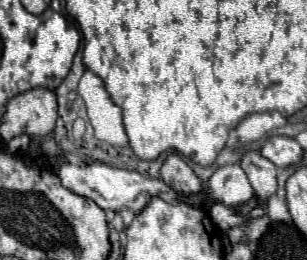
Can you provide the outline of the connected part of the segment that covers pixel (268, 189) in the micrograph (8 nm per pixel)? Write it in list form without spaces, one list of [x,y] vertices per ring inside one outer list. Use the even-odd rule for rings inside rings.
[[[256,150],[244,154],[240,166],[242,170],[246,170],[246,176],[258,196],[258,202],[268,202],[268,198],[276,192],[276,166]]]

